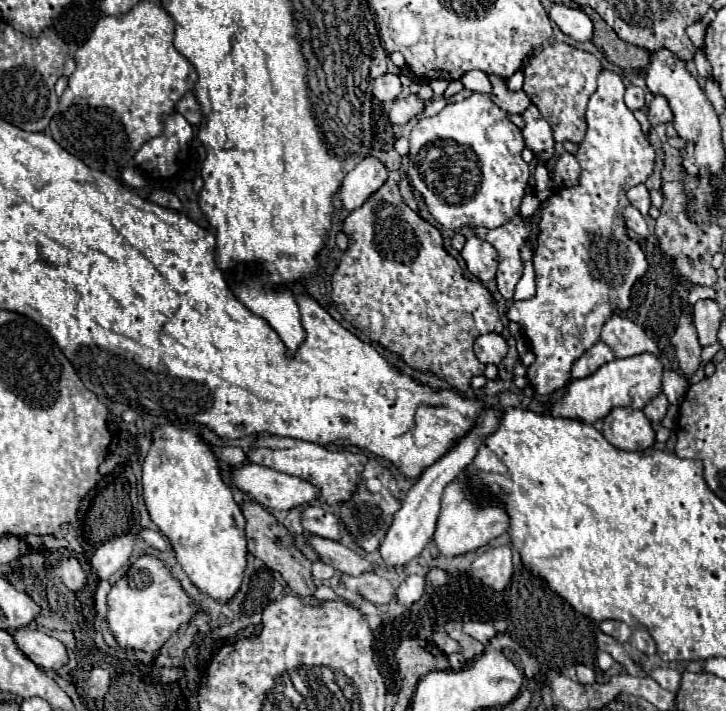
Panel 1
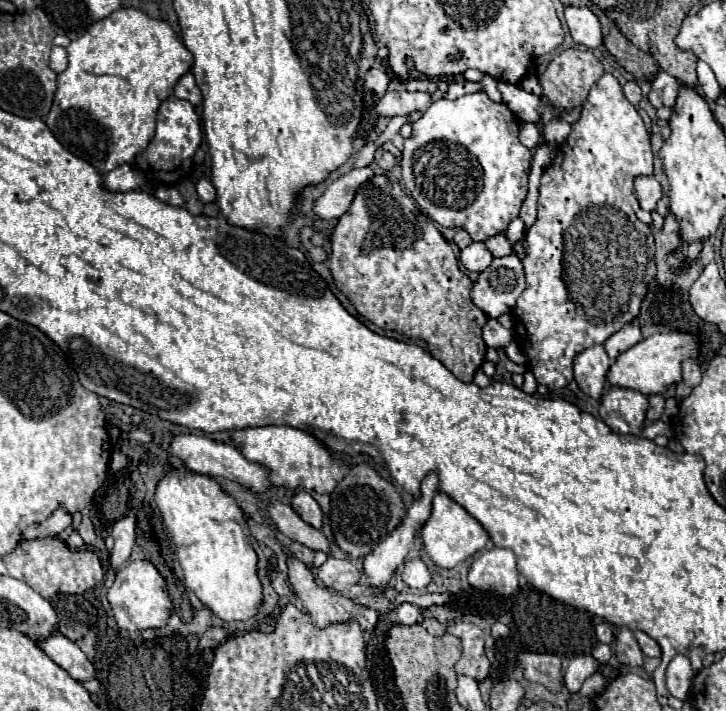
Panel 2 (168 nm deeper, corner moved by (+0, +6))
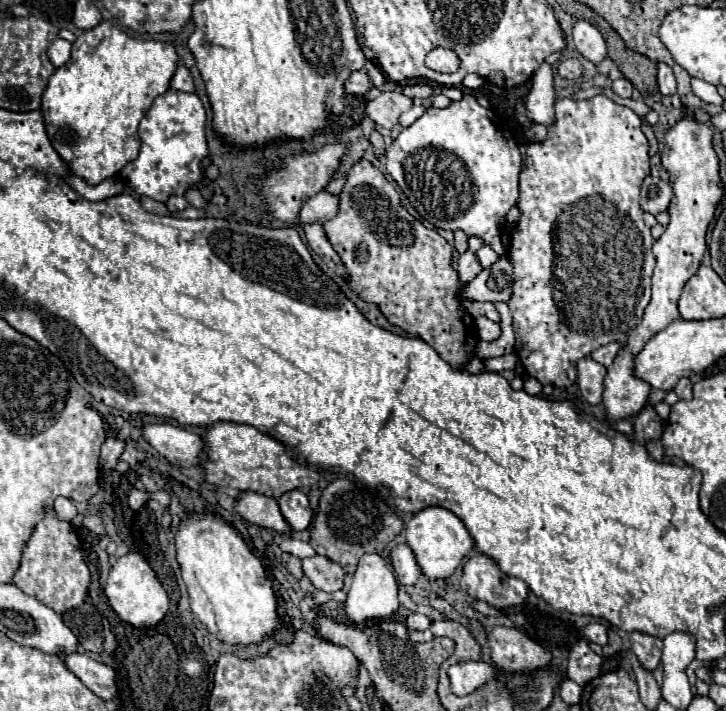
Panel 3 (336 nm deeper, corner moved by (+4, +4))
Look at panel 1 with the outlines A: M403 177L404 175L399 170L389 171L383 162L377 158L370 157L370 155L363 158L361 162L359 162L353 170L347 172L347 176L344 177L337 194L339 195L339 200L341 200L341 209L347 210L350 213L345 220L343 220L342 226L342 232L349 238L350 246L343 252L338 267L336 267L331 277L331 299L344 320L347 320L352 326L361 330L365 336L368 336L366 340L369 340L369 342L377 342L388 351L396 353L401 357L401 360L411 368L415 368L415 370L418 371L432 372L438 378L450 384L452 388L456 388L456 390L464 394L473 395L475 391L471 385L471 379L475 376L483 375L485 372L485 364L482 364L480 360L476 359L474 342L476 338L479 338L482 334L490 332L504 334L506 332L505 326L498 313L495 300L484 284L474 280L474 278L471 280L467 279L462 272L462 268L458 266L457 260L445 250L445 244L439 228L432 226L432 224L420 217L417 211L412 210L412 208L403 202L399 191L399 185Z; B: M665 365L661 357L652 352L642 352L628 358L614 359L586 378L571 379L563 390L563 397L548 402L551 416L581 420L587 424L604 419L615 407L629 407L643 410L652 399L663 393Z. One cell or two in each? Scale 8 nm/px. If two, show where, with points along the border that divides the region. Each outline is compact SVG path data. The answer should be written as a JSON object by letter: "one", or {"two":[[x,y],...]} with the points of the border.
{"A":{"two":[[389,171],[383,183],[358,207],[349,212]]},"B":"one"}

